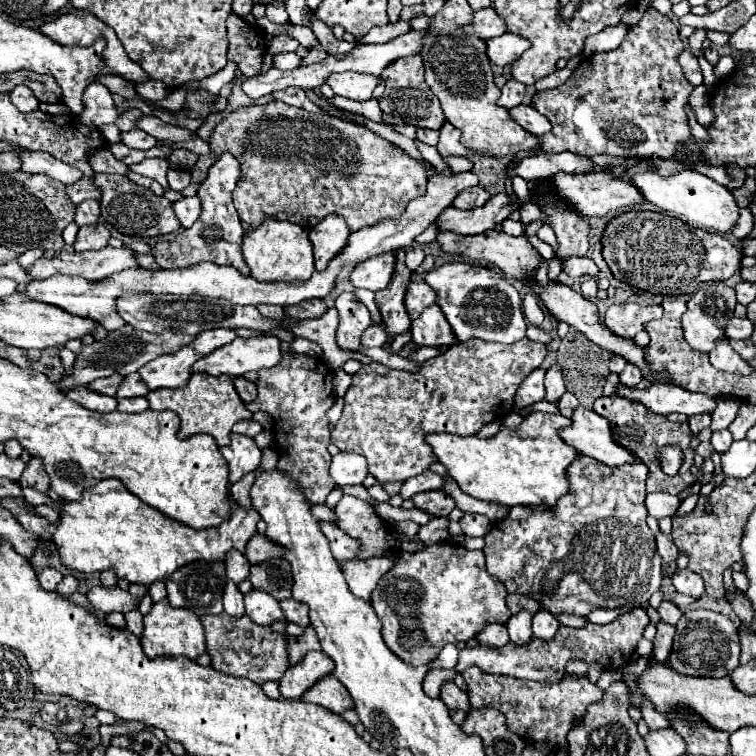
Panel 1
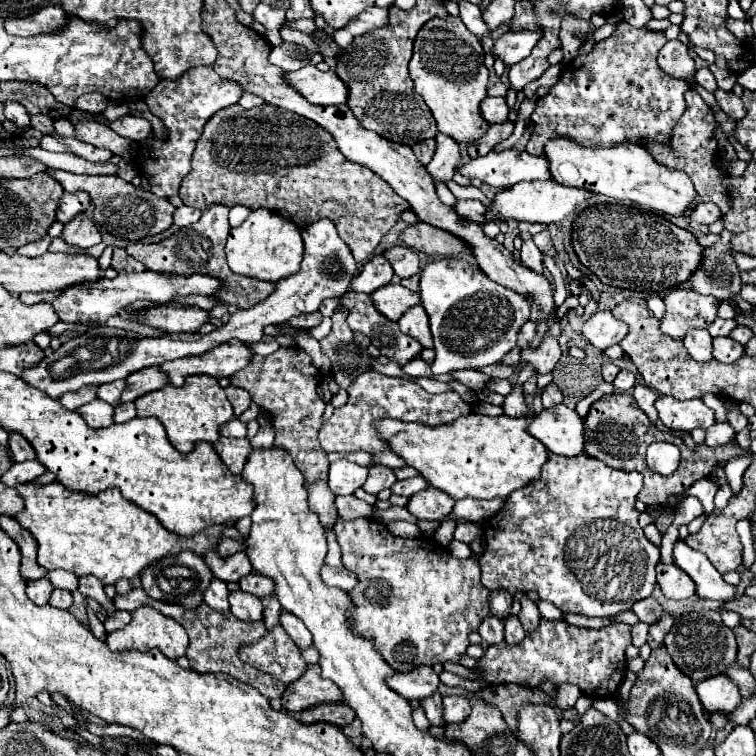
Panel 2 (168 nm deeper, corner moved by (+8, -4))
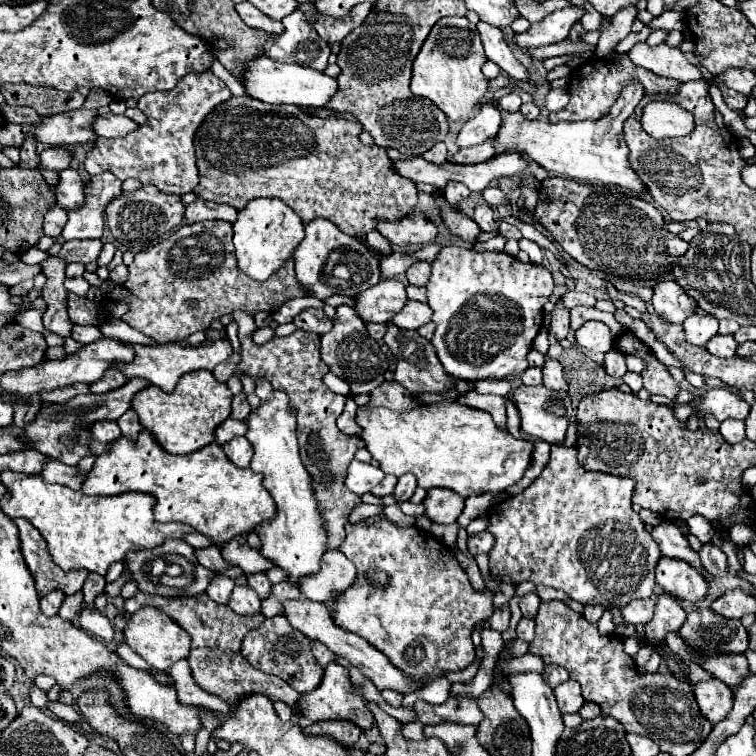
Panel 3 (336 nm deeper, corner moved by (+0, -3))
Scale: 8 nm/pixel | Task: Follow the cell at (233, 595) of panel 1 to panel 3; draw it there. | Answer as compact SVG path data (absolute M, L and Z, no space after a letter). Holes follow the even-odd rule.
M215 575L215 577L209 581L209 587L207 587L205 593L207 593L213 601L217 601L217 603L227 603L233 587L235 587L233 579L229 579L229 577L225 577L225 575Z

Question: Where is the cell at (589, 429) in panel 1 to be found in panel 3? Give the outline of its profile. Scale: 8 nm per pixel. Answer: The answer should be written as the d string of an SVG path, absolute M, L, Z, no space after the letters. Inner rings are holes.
M519 385L513 389L511 393L511 401L515 403L519 417L521 417L521 431L533 439L541 439L547 443L561 443L565 439L565 431L567 431L567 423L569 423L569 415L567 411L571 411L571 397L565 391L551 391L545 385L537 385L537 387L527 387L527 385Z

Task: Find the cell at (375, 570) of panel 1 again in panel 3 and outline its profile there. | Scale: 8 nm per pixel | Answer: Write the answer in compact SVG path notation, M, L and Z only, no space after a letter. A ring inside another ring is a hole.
M337 549L325 551L321 569L315 575L305 575L297 581L299 591L311 601L329 601L335 593L343 593L355 581L355 567Z

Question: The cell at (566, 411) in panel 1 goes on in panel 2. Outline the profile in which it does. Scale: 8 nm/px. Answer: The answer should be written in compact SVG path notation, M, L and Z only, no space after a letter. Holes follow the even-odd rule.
M551 382L551 384L543 390L541 400L543 400L543 410L547 410L547 408L553 408L553 406L561 404L561 402L563 402L563 394L561 394L561 390L557 390L555 384Z

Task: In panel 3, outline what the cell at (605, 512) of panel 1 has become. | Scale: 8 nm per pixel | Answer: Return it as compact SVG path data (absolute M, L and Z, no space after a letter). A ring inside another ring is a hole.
M551 447L551 461L523 493L495 503L489 511L487 531L495 535L497 543L489 553L489 569L495 577L509 577L515 583L533 581L553 589L563 589L571 599L583 605L621 607L631 599L653 595L655 565L661 551L653 537L645 531L643 521L631 509L633 479L605 473L585 471L577 463L575 447Z

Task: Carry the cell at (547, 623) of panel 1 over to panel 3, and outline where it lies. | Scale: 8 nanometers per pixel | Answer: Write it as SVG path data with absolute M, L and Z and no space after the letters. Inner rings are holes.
M527 593L527 595L523 595L521 601L519 601L519 607L521 607L523 617L531 617L531 619L533 619L533 617L537 615L539 603L541 603L541 599L539 599L537 593Z

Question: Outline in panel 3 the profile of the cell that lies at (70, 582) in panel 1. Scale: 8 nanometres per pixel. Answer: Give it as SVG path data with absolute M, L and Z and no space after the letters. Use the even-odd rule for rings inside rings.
M77 593L77 595L67 595L65 601L63 601L63 605L61 605L61 609L59 609L59 617L61 617L61 619L67 619L67 621L73 621L73 619L79 615L81 609L83 609L81 593Z

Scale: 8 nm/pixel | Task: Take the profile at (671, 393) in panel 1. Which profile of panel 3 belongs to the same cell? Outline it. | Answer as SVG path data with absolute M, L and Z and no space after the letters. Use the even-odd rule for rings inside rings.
M709 389L701 403L691 403L693 407L699 407L699 413L713 413L719 421L725 421L727 417L733 419L747 419L751 405L737 397L729 389Z

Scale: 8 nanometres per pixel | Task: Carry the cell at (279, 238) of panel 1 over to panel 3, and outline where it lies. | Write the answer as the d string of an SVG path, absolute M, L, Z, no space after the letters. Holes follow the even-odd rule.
M267 197L251 199L243 209L237 211L237 219L233 221L233 243L235 243L235 255L237 255L239 269L255 281L265 281L269 275L273 275L285 263L285 259L289 255L293 255L293 251L301 243L303 235L305 235L305 231L303 231L303 223L301 223L299 215L293 213L281 199L267 199Z

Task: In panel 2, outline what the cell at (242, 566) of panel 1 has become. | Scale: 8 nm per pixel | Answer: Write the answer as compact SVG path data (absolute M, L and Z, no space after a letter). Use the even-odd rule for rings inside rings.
M225 538L225 540L221 540L221 544L217 546L217 554L219 554L221 558L225 558L225 556L231 556L231 554L235 554L235 552L239 552L239 550L243 550L243 544L239 544L239 542L231 540L231 538Z

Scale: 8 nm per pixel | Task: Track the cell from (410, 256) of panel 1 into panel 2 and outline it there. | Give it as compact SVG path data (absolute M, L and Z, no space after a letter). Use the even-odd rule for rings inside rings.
M395 246L391 250L385 250L385 258L391 262L399 278L409 278L419 272L419 256L407 246Z

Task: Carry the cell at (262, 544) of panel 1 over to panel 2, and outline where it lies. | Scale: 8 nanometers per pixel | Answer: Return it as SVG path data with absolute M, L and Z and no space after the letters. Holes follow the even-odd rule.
M241 550L229 558L219 558L217 552L209 552L209 556L203 556L213 574L225 582L239 582L243 576L251 574L253 566L247 558L247 552Z

